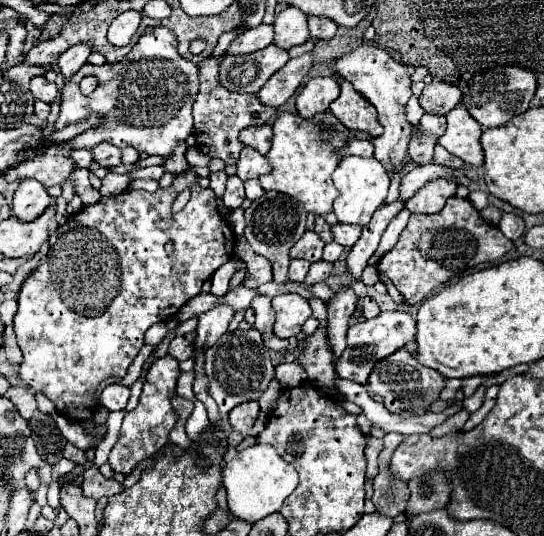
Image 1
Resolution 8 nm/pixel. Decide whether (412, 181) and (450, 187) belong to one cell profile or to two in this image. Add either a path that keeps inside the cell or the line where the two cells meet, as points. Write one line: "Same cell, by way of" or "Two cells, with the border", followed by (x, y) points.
Two cells, with the border (404, 203), (412, 199), (431, 180), (440, 177), (455, 178)

